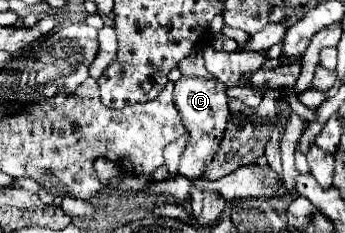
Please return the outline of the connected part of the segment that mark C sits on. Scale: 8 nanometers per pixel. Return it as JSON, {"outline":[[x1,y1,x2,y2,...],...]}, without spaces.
{"outline":[[182,76,174,84,174,104,184,120,184,126,190,132,190,142,182,154,178,172,186,178,198,178,204,168,214,158,214,152,220,146,220,140,224,136,226,124,228,124,228,96,226,86,220,80,208,80,208,78,194,78,194,76]]}

